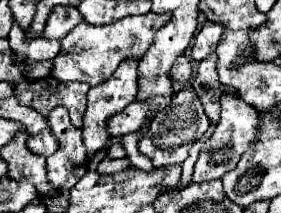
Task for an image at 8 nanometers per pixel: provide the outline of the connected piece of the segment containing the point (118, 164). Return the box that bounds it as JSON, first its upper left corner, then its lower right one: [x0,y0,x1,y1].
[97,156,131,175]

